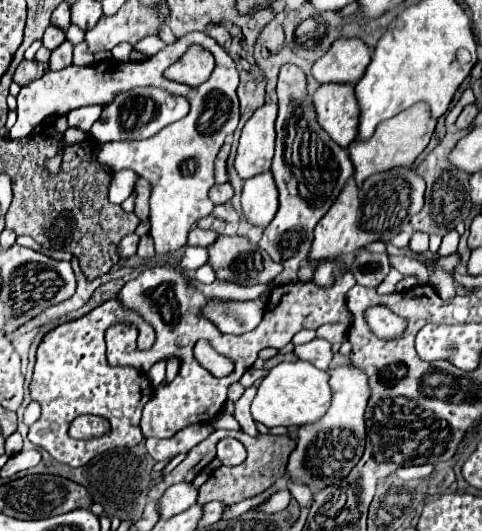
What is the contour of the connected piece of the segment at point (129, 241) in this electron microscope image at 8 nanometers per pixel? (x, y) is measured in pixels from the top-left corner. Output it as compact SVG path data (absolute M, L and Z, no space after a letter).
M129 234L119 242L119 256L121 258L133 258L137 252L137 244L139 244L139 236L137 234Z

